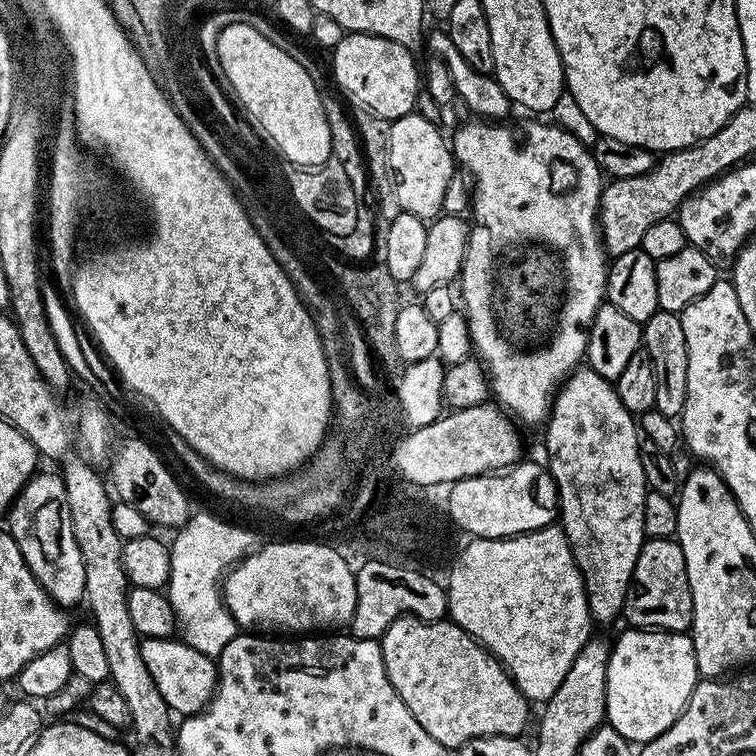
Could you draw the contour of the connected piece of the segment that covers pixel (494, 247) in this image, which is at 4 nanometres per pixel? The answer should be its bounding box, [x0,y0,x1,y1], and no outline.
[450,120,609,425]

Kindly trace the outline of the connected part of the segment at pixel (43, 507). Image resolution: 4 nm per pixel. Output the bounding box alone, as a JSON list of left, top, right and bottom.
[6,473,85,608]

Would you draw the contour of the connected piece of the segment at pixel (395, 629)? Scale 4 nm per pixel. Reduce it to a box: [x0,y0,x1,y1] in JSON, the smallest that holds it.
[380,616,530,750]

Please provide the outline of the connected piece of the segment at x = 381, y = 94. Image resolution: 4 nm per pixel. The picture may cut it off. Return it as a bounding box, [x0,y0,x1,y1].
[330,32,422,122]

